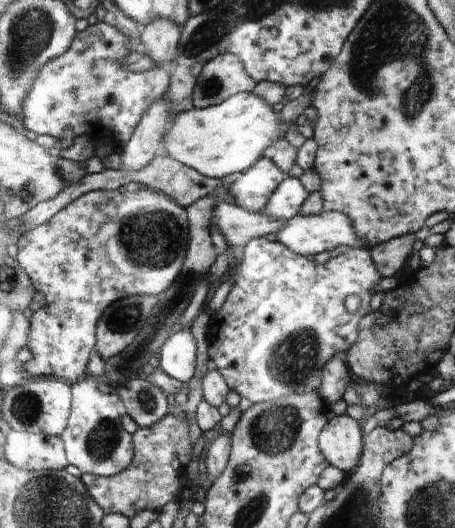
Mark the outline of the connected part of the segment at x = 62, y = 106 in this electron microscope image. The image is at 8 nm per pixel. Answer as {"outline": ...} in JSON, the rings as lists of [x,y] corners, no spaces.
{"outline":[[[97,22],[88,25],[84,31],[79,31],[76,39],[57,60],[43,65],[39,73],[35,73],[35,85],[31,87],[27,103],[23,105],[24,124],[28,133],[36,135],[51,135],[60,140],[65,129],[71,129],[73,135],[85,135],[96,141],[113,139],[116,147],[127,143],[127,140],[137,131],[142,117],[149,111],[151,104],[166,95],[170,88],[170,74],[166,67],[155,67],[150,70],[135,73],[125,65],[126,56],[130,51],[127,49],[127,36],[121,33],[117,26],[105,22]]]}

